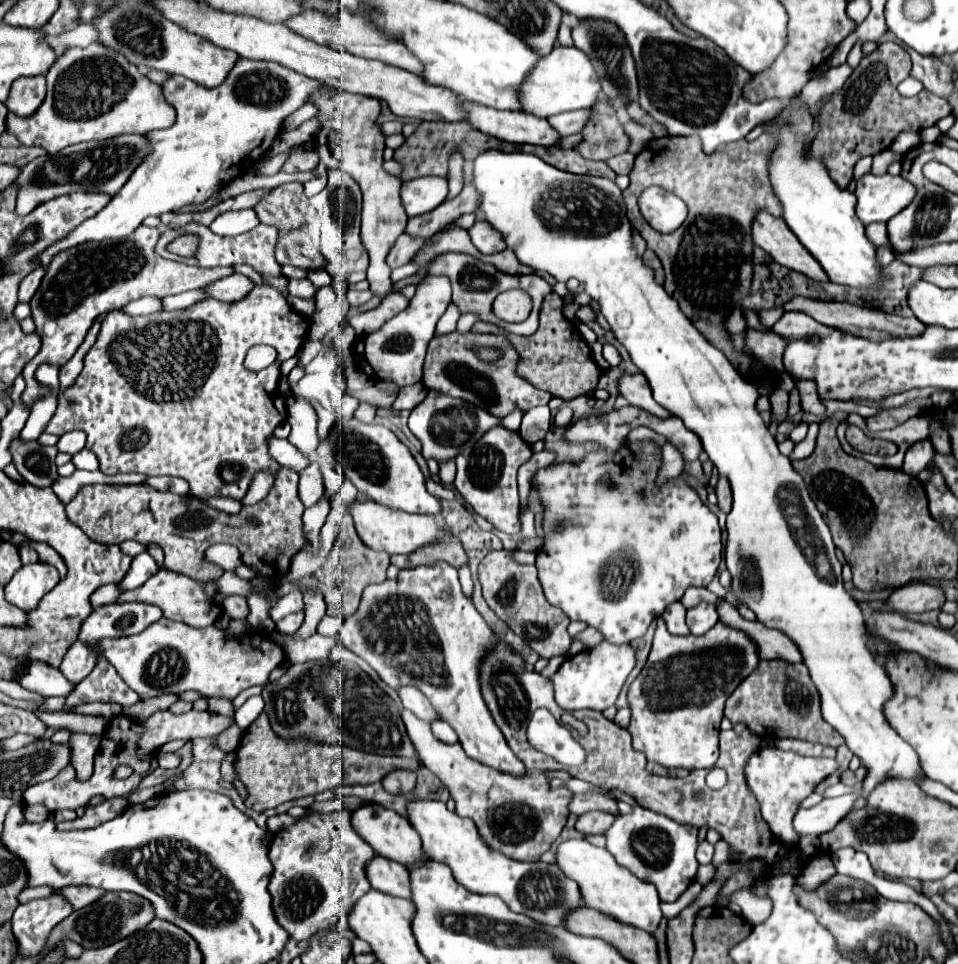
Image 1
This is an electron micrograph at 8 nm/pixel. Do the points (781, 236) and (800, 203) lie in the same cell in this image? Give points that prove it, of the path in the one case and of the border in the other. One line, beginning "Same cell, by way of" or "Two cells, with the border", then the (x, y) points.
Two cells, with the border (782, 218), (790, 228), (790, 231), (798, 237), (800, 243), (810, 252), (810, 255), (820, 263), (829, 280)

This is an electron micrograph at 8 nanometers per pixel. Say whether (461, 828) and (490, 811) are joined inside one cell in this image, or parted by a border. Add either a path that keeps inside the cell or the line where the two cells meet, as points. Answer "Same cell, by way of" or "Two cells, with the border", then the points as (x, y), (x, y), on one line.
Two cells, with the border (455, 811), (460, 817), (472, 819), (479, 829), (480, 837), (483, 837), (484, 841), (498, 853), (503, 853), (514, 861), (534, 862), (540, 860)

